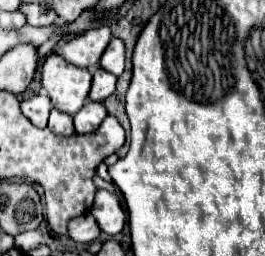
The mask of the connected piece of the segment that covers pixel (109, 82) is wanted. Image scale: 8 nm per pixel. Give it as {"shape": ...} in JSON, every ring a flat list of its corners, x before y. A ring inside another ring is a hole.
{"shape":[[99,68,93,74,93,86,91,86,91,92,89,92,89,100,101,102,101,100,109,98,115,92,115,84,117,84,117,76,113,76,113,74,105,72,103,68]]}

